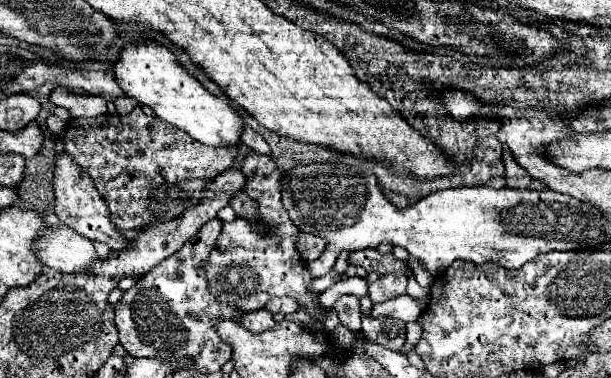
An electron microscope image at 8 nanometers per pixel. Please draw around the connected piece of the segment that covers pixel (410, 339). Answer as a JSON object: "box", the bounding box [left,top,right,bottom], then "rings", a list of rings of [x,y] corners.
{"box":[400,322,422,354],"rings":[[[417,322],[406,323],[406,341],[400,352],[408,354],[418,343],[422,334],[422,329]]]}

